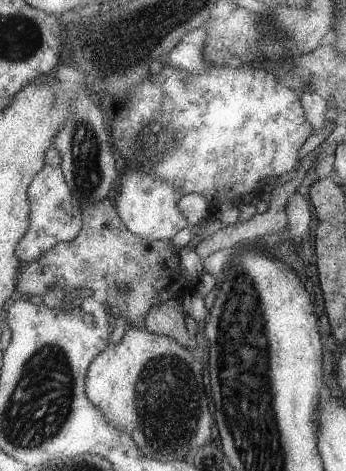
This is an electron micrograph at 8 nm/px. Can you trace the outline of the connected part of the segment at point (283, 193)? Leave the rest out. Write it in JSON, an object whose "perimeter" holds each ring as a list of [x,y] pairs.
{"perimeter":[[[304,173],[296,174],[293,176],[292,180],[278,186],[276,189],[272,190],[271,200],[267,203],[266,210],[263,213],[256,213],[249,220],[245,221],[235,221],[234,223],[227,225],[226,227],[219,228],[213,233],[210,233],[206,238],[198,241],[195,246],[195,252],[202,261],[208,255],[216,250],[222,250],[222,248],[234,247],[237,244],[242,244],[244,242],[253,242],[257,239],[261,239],[262,236],[268,236],[268,234],[274,234],[278,232],[281,234],[284,232],[284,228],[287,224],[287,214],[285,213],[286,199],[294,192],[296,188],[300,185],[301,180],[304,178]]]}

